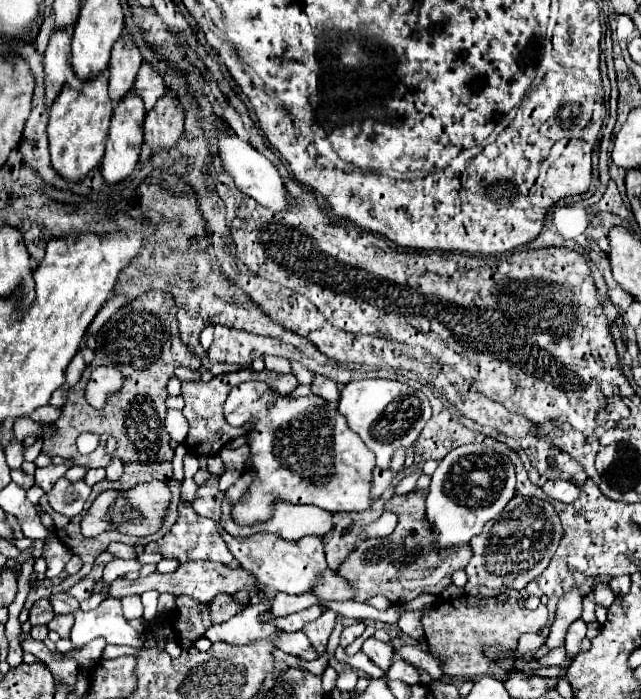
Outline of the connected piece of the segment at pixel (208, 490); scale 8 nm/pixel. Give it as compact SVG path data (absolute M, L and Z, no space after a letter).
M206 481L204 485L198 487L198 493L196 493L196 499L192 501L192 507L198 515L220 521L222 501L224 501L224 493L218 491L216 481Z

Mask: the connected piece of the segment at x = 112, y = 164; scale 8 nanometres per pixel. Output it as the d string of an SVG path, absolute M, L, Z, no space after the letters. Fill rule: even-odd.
M128 93L126 101L116 105L112 121L110 121L110 135L108 135L108 143L106 143L106 155L102 159L100 171L102 177L108 185L116 185L120 181L124 181L128 175L132 175L138 157L140 157L140 147L142 147L142 131L144 131L144 103L140 101L140 97L136 97L136 93Z

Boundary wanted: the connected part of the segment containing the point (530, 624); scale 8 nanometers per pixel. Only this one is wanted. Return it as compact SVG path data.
M508 591L508 603L500 605L494 597L482 599L482 605L474 597L460 597L442 601L440 605L426 609L422 617L422 625L426 631L426 643L434 657L440 659L442 671L450 677L474 677L484 675L490 667L496 665L492 657L484 653L484 647L496 647L504 651L514 651L518 647L518 639L524 633L540 631L548 621L546 605L540 605L536 611L520 609L516 599L518 591Z

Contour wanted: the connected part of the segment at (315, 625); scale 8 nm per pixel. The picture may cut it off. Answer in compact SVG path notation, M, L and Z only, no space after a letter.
M322 613L316 621L312 621L304 627L304 633L308 635L312 647L320 655L326 651L326 643L328 643L328 637L330 637L334 625L336 625L336 613Z

